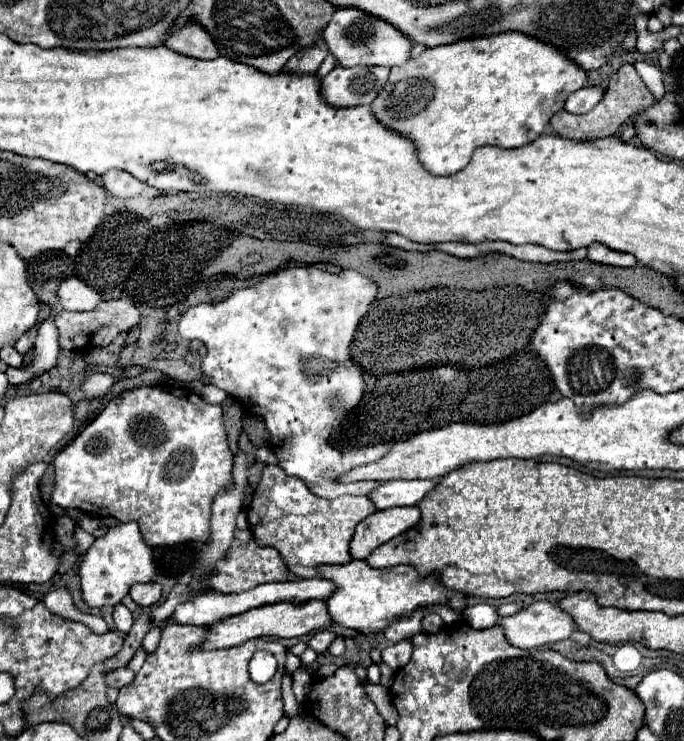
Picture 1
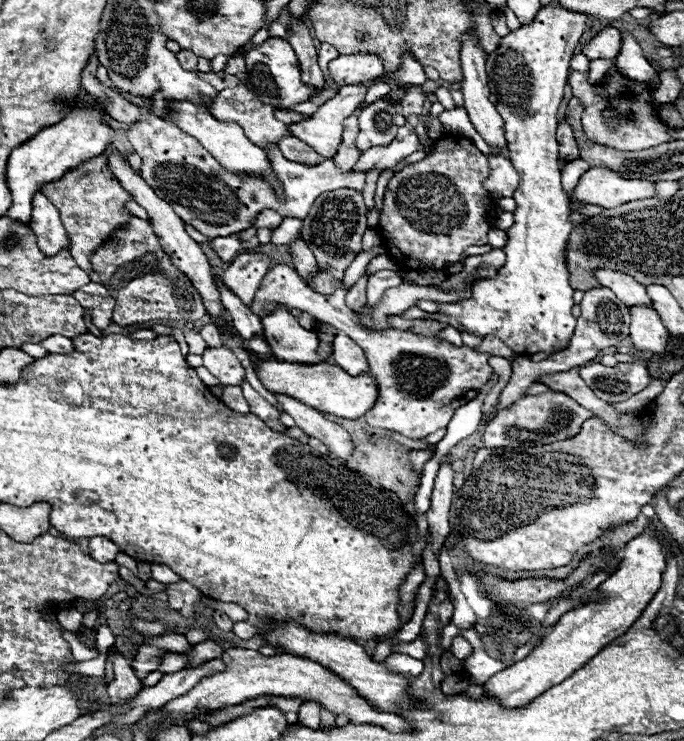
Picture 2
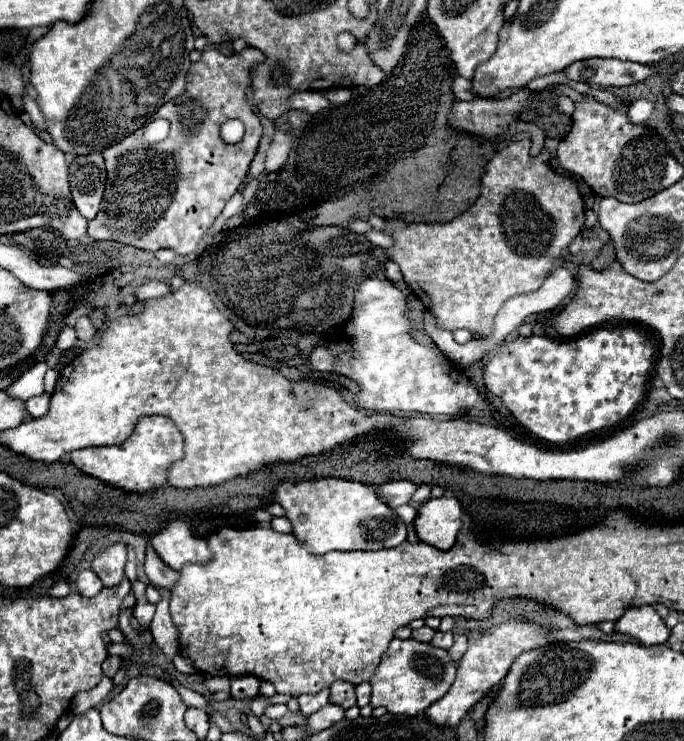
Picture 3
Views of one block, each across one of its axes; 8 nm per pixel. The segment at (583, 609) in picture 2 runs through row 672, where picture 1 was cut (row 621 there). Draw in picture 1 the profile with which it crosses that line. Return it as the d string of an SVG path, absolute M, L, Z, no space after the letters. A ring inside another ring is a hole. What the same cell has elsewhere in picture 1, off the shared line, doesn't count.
M532 602L514 616L498 620L506 640L516 648L540 648L570 638L576 632L574 620L554 602Z

